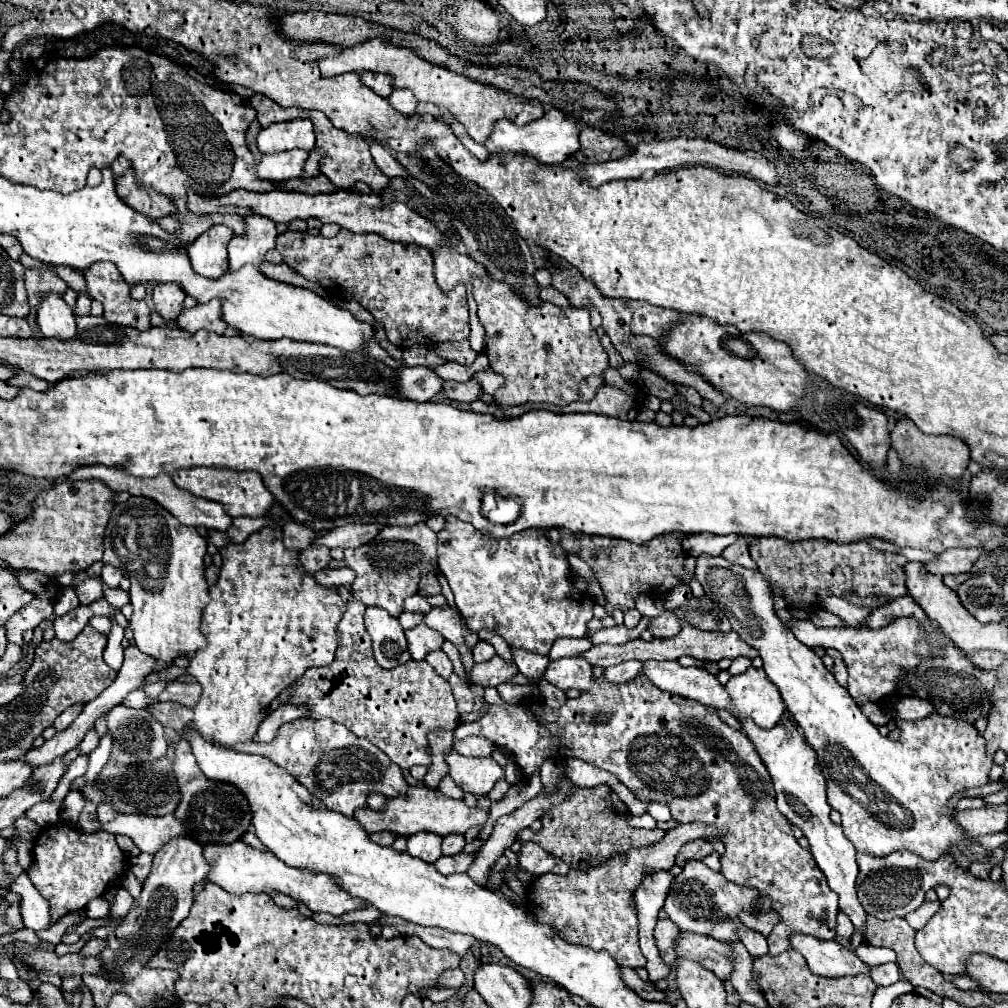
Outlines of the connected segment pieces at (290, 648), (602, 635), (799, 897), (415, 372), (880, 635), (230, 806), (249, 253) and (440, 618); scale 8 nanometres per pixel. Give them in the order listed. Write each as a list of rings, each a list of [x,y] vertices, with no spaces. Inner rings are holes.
[[[275,526],[275,528],[263,528],[263,532],[255,532],[251,534],[243,544],[229,544],[225,548],[219,550],[221,558],[223,558],[223,566],[221,566],[221,574],[219,574],[219,580],[215,586],[211,586],[211,602],[207,604],[205,612],[203,612],[203,620],[201,620],[201,630],[203,634],[207,636],[209,640],[209,646],[199,650],[195,654],[195,658],[191,660],[189,664],[189,674],[193,678],[197,678],[197,682],[203,686],[203,696],[199,700],[199,704],[195,706],[195,730],[205,736],[207,740],[213,740],[217,744],[223,744],[223,746],[233,746],[237,742],[249,742],[253,740],[255,732],[257,732],[257,726],[261,722],[261,718],[265,716],[265,708],[273,702],[273,698],[277,698],[287,686],[291,686],[297,678],[303,676],[303,672],[307,668],[313,668],[313,666],[323,666],[323,664],[331,664],[333,656],[335,656],[335,650],[337,650],[337,644],[339,644],[339,638],[337,638],[337,624],[339,620],[343,618],[343,612],[345,612],[345,602],[341,600],[339,592],[335,586],[327,588],[327,586],[321,586],[317,584],[315,580],[315,574],[309,574],[301,568],[299,564],[299,552],[293,552],[293,550],[287,550],[283,546],[283,528]]]
[[[643,616],[635,628],[627,628],[625,624],[621,624],[615,628],[603,628],[597,632],[589,632],[587,636],[591,638],[593,644],[625,644],[625,642],[637,640],[641,632],[647,630],[647,626],[649,626],[649,618]]]
[[[603,676],[591,680],[593,682],[589,682],[589,688],[581,688],[583,694],[577,700],[567,700],[561,708],[555,710],[541,706],[541,702],[537,700],[507,706],[489,706],[483,718],[471,724],[459,724],[455,728],[455,740],[483,734],[487,740],[513,754],[523,772],[523,778],[531,778],[545,760],[579,758],[591,766],[615,774],[639,800],[667,804],[679,824],[697,822],[725,830],[721,832],[721,842],[725,844],[725,852],[721,854],[721,874],[737,886],[757,888],[761,896],[771,898],[771,908],[781,916],[779,926],[775,926],[767,936],[771,956],[791,948],[787,940],[791,932],[835,938],[835,914],[839,912],[837,896],[827,886],[827,880],[815,864],[811,852],[799,846],[789,820],[785,816],[779,816],[771,776],[763,768],[759,756],[755,756],[751,740],[747,740],[743,732],[721,722],[715,708],[707,708],[679,694],[663,692],[655,684],[651,684],[651,680],[645,680],[641,676],[623,684],[607,682]]]
[[[403,366],[399,368],[399,394],[409,400],[429,402],[437,392],[441,392],[443,380],[427,366]]]
[[[897,618],[885,628],[871,630],[871,628],[817,628],[809,620],[791,620],[785,624],[799,642],[807,644],[809,648],[813,646],[823,646],[823,648],[835,648],[849,670],[849,686],[847,690],[851,692],[853,700],[863,706],[863,702],[877,702],[877,700],[891,700],[897,694],[897,682],[903,678],[907,672],[915,672],[919,658],[927,658],[931,654],[929,640],[925,636],[925,628],[919,620],[915,618]]]
[[[185,740],[175,742],[175,758],[173,758],[173,770],[177,776],[177,784],[181,790],[181,802],[175,812],[179,820],[185,822],[189,828],[189,838],[197,840],[201,846],[205,844],[231,844],[241,838],[241,834],[247,832],[251,826],[251,816],[247,808],[245,796],[231,788],[231,784],[213,782],[203,776],[199,766],[195,764],[195,756],[191,754],[191,746]]]
[[[249,214],[245,220],[245,232],[233,236],[229,242],[229,268],[239,270],[243,264],[259,266],[265,254],[275,246],[277,228],[273,220],[259,214]]]
[[[451,606],[431,608],[431,612],[425,614],[425,622],[429,624],[429,628],[441,632],[445,640],[451,640],[457,646],[457,650],[461,654],[461,662],[463,662],[465,674],[467,674],[467,684],[473,686],[473,682],[471,682],[471,668],[475,666],[475,662],[473,662],[471,648],[465,644],[465,638],[463,638],[461,614],[455,608],[451,608]]]

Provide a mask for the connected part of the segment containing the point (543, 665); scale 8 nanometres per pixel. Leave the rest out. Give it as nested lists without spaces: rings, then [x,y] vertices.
[[[511,648],[511,652],[513,652],[513,660],[515,660],[521,674],[525,674],[527,678],[533,678],[535,682],[543,680],[543,674],[549,664],[547,656],[539,656],[539,654],[527,652],[523,648]]]

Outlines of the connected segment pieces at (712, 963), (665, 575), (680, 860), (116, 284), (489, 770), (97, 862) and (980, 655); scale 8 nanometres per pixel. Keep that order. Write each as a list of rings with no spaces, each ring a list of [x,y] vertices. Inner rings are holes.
[[[679,932],[675,940],[675,952],[677,958],[687,958],[703,968],[715,972],[717,978],[727,980],[733,964],[731,964],[731,950],[723,942],[711,938],[711,936],[697,936],[691,932]]]
[[[665,534],[659,536],[647,544],[633,544],[627,540],[615,540],[615,538],[607,538],[607,536],[583,536],[583,538],[561,538],[559,536],[559,544],[563,544],[563,548],[573,554],[577,552],[585,562],[589,562],[593,574],[597,576],[603,594],[607,598],[607,612],[611,614],[615,606],[619,606],[621,610],[633,608],[635,606],[635,596],[637,594],[645,594],[651,588],[661,588],[671,590],[677,584],[689,584],[691,576],[683,570],[683,548],[681,548],[681,534]]]
[[[693,840],[693,842],[687,842],[681,850],[679,850],[679,854],[677,854],[677,858],[675,858],[675,864],[677,866],[683,866],[687,860],[703,860],[705,856],[709,856],[713,852],[713,846],[709,844],[709,842],[705,842],[705,840]]]
[[[95,264],[85,276],[91,298],[99,300],[105,308],[105,318],[109,324],[133,326],[145,330],[149,324],[149,306],[143,300],[133,300],[129,296],[129,284],[119,280],[113,264]]]
[[[455,750],[447,752],[445,762],[449,766],[447,776],[463,790],[475,796],[489,794],[499,778],[503,778],[503,768],[493,758],[467,758]]]
[[[55,824],[41,832],[33,846],[33,864],[27,870],[33,886],[49,902],[51,920],[57,922],[65,914],[83,910],[89,900],[103,896],[109,882],[119,878],[127,870],[127,856],[117,846],[115,836],[99,830],[95,834],[83,834],[73,826]]]
[[[975,652],[969,656],[969,660],[975,668],[981,668],[981,670],[993,670],[999,664],[1007,662],[1007,658],[999,656],[999,652]]]

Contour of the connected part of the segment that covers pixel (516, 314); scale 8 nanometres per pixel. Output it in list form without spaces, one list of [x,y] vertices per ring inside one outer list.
[[[489,274],[489,280],[473,280],[473,296],[477,300],[479,322],[485,328],[485,352],[489,356],[491,368],[503,374],[505,384],[495,392],[495,402],[505,406],[519,406],[525,402],[547,402],[555,406],[565,406],[575,400],[589,402],[595,398],[597,388],[603,384],[603,370],[609,366],[609,358],[599,342],[597,332],[591,328],[589,312],[579,308],[561,308],[551,302],[539,306],[529,304],[525,298],[515,294],[515,290],[495,280]]]

